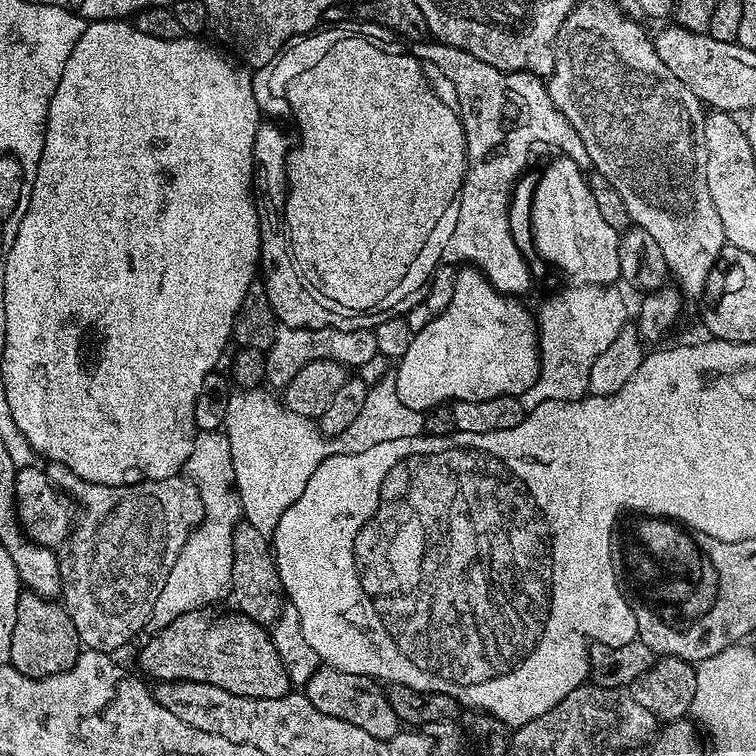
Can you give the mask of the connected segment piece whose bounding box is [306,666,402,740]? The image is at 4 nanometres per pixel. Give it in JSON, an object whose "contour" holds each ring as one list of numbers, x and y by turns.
{"contour":[[321,666,314,678,310,678,306,695,315,708,322,710,322,714,342,718,342,722,354,722,354,726,379,740,394,738,402,730,398,714,394,714,394,706,388,701,387,691,370,676,346,674,337,668]]}

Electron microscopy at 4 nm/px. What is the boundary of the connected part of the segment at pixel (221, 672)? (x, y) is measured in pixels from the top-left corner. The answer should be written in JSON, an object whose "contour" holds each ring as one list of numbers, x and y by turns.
{"contour":[[209,606,207,608,199,608,198,610,190,610,186,614,182,614,178,618,174,618,174,622,170,622,170,626,166,626,162,630,151,633,144,644,144,649,140,652,140,668,148,676,153,676,153,681,167,682,170,680,189,680,190,682,202,682,210,686,218,686,222,690,226,690,235,696,245,696,246,698,282,698,287,696,290,691,288,683,288,675,282,666,282,658,278,658,278,650,274,650,274,642,272,641,271,631,265,625,252,621,237,610,229,610,223,612,220,606]]}

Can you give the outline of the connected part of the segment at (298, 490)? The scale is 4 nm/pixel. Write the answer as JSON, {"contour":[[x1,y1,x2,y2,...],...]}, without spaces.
{"contour":[[392,378,371,385,366,406,362,406,358,418,350,422,346,431,331,438,326,438,311,419,288,409,277,397,275,400,271,391,264,391,263,387,233,391,222,429,230,442,243,519,263,536,271,537,276,531,278,518,302,498,302,490,308,488,309,474,326,458,334,454,358,454,370,446,378,446,378,442,394,442,394,438,419,436,424,432,424,413,402,406]]}

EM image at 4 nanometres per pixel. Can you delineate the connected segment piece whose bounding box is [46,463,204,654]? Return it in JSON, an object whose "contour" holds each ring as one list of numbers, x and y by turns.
{"contour":[[49,463,46,471,54,487,72,497,78,505,78,523,68,535,59,557,62,603,85,649,116,654,123,644,130,643,140,631,145,631,150,610,154,610,154,602,162,586,166,586,166,578,182,546,204,517,204,503,194,482,184,474,165,480,144,480,141,484,106,486,86,482,78,478,74,470,61,464]]}

